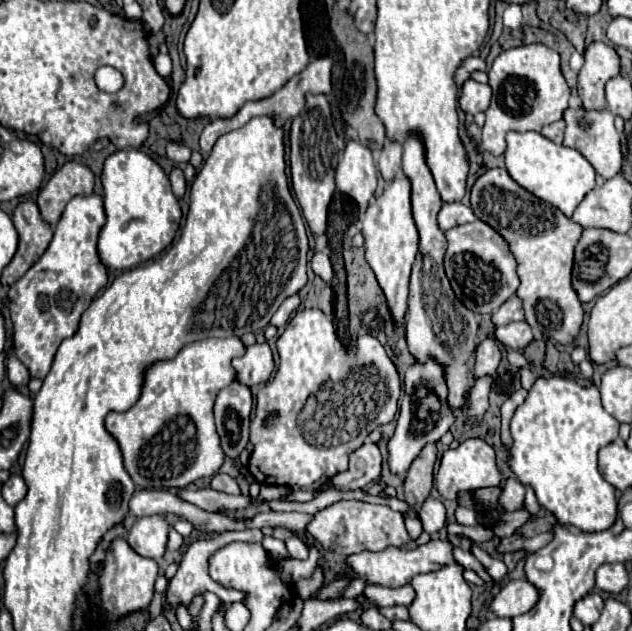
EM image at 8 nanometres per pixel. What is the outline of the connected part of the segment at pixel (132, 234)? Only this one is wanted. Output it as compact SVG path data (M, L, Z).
M117 150L109 154L101 170L103 206L107 224L99 234L99 256L109 268L133 268L163 252L175 238L181 222L181 206L171 192L169 176L143 150Z

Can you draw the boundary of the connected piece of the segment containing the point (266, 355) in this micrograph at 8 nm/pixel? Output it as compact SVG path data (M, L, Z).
M253 344L239 358L233 358L233 368L237 372L237 382L249 388L269 380L273 372L273 354L267 344Z

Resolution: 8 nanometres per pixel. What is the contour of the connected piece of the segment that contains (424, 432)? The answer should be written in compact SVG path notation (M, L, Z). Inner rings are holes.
M433 360L425 364L413 364L405 372L405 386L403 386L403 398L401 398L401 410L397 418L395 434L387 442L387 464L391 474L405 476L415 460L415 456L421 452L421 448L429 442L437 442L453 424L453 412L447 408L447 386L443 380L443 368L435 364Z

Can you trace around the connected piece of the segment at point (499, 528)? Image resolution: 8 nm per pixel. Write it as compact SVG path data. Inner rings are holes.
M524 507L511 513L504 513L499 523L493 528L493 532L499 538L510 537L515 530L530 521L531 518L532 516Z

